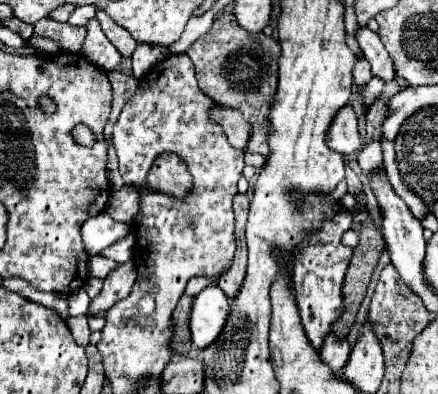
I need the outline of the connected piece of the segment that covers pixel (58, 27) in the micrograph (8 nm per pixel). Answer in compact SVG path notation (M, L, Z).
M49 16L41 18L41 22L35 24L35 34L57 42L67 52L81 52L81 46L85 44L85 26L71 26Z

